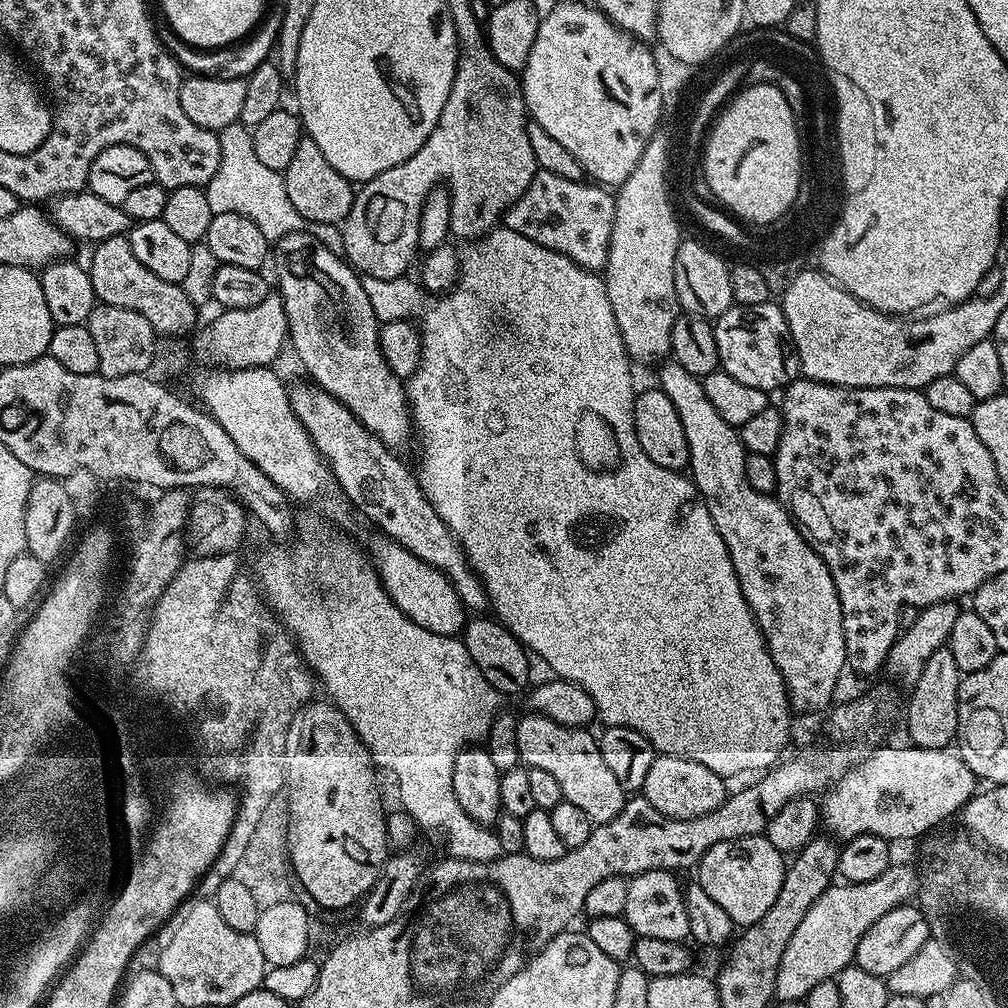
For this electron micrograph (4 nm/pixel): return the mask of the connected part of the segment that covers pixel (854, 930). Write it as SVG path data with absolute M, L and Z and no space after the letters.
M892 862L889 863L888 869L870 882L861 884L836 882L827 888L806 911L806 916L782 951L781 961L778 962L775 999L777 1001L803 1000L806 994L810 994L810 990L814 990L814 986L818 986L818 982L835 980L842 969L849 967L855 961L858 942L862 942L866 930L870 930L870 926L874 926L874 922L878 922L878 918L882 918L890 910L899 908L901 904L913 899L911 896L916 892L916 876L918 880L917 869L915 872L908 864Z

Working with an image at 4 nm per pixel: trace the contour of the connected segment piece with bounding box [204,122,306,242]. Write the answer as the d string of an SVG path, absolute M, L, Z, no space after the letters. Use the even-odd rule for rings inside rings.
M237 122L221 129L218 135L219 149L222 150L218 173L204 188L212 214L217 217L226 214L242 216L252 222L255 231L263 234L269 242L303 231L306 221L287 197L283 173L259 161L254 151L252 132Z

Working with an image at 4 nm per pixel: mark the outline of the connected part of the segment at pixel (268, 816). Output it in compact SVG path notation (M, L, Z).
M281 794L270 798L262 818L258 822L259 832L250 837L250 846L246 854L242 854L242 862L238 862L238 870L234 879L244 883L254 897L258 906L274 906L278 902L286 902L293 899L292 884L294 888L294 876L290 871L288 858L288 822L290 813L288 811L287 795Z

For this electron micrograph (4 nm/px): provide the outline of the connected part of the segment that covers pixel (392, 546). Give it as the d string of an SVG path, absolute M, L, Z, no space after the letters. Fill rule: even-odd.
M372 534L368 540L367 555L376 567L380 583L388 591L388 596L398 606L398 610L411 622L422 626L424 631L436 634L439 638L456 638L464 631L466 609L454 586L434 566L422 562L406 546L394 542L389 536Z

